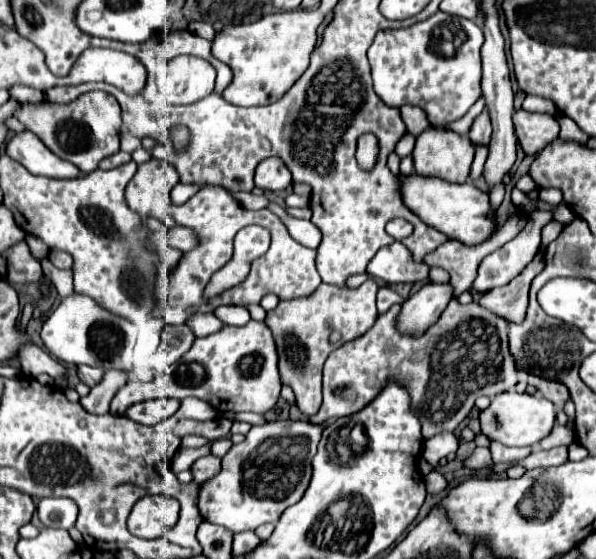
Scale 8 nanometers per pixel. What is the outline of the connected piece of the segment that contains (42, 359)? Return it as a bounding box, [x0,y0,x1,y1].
[20,346,68,380]

